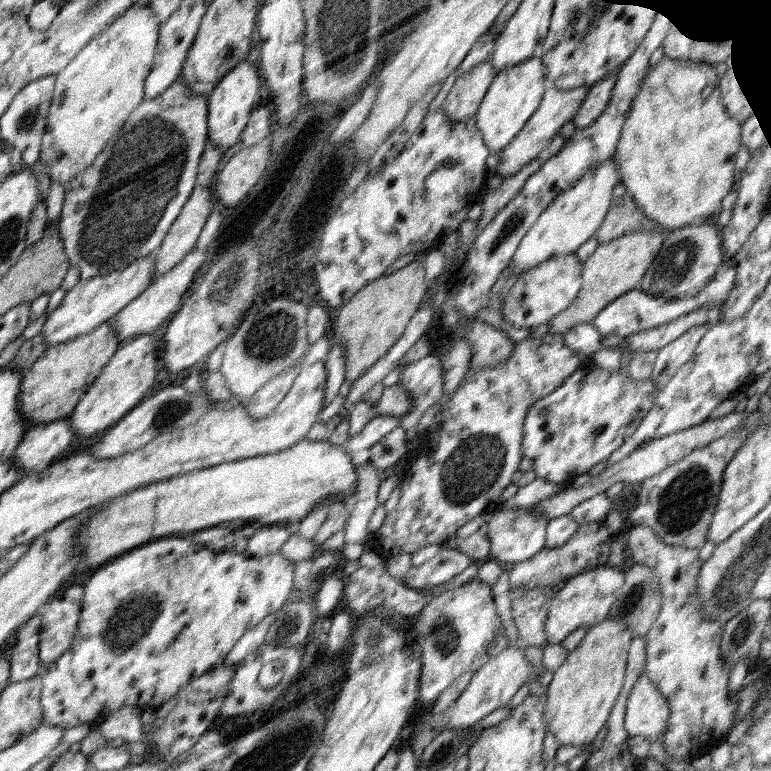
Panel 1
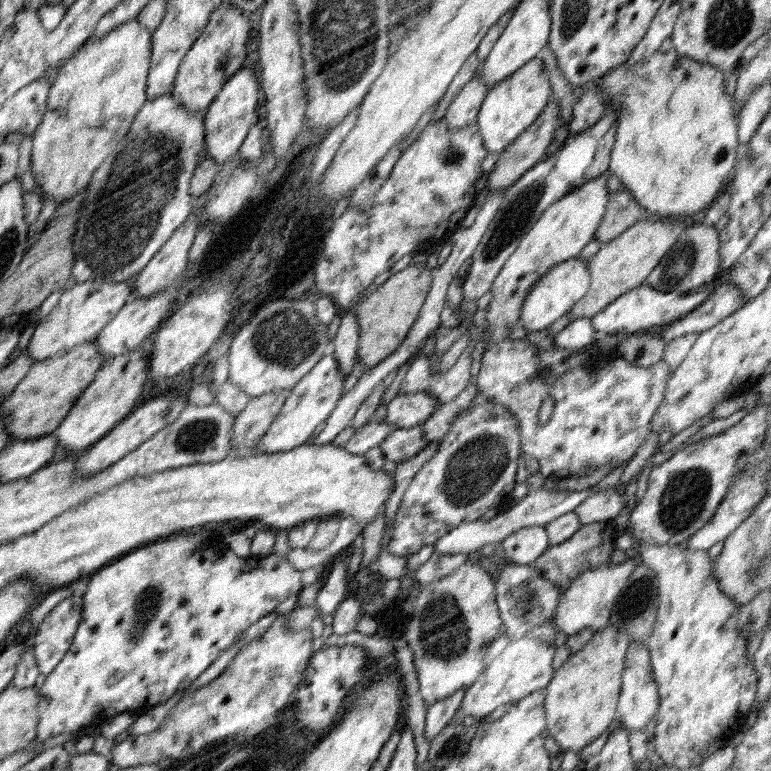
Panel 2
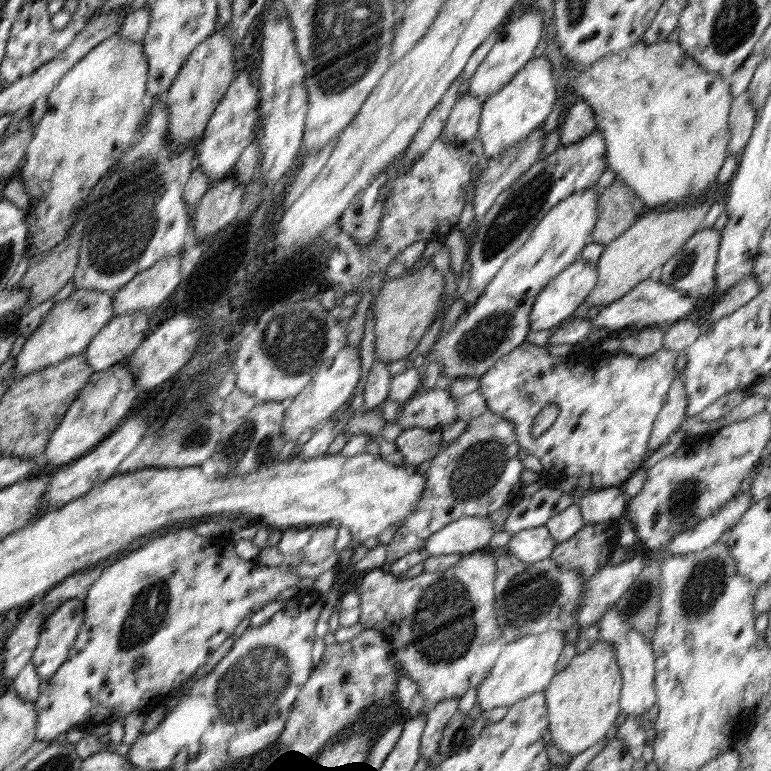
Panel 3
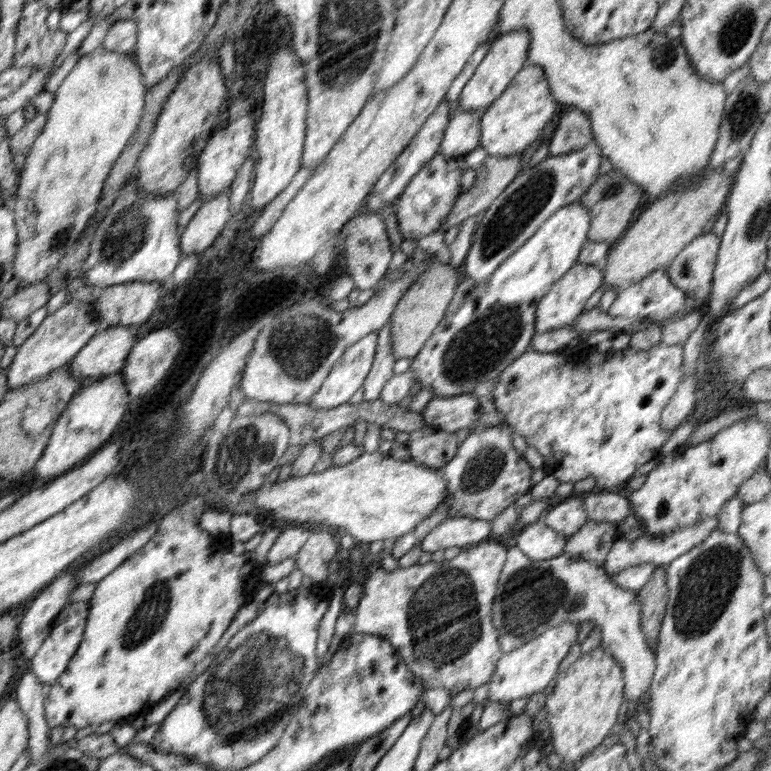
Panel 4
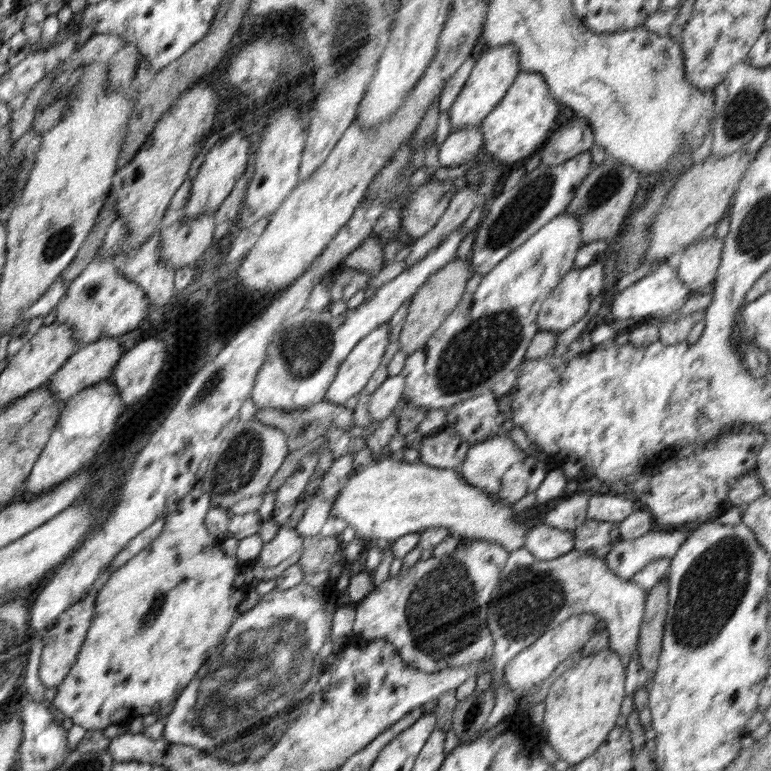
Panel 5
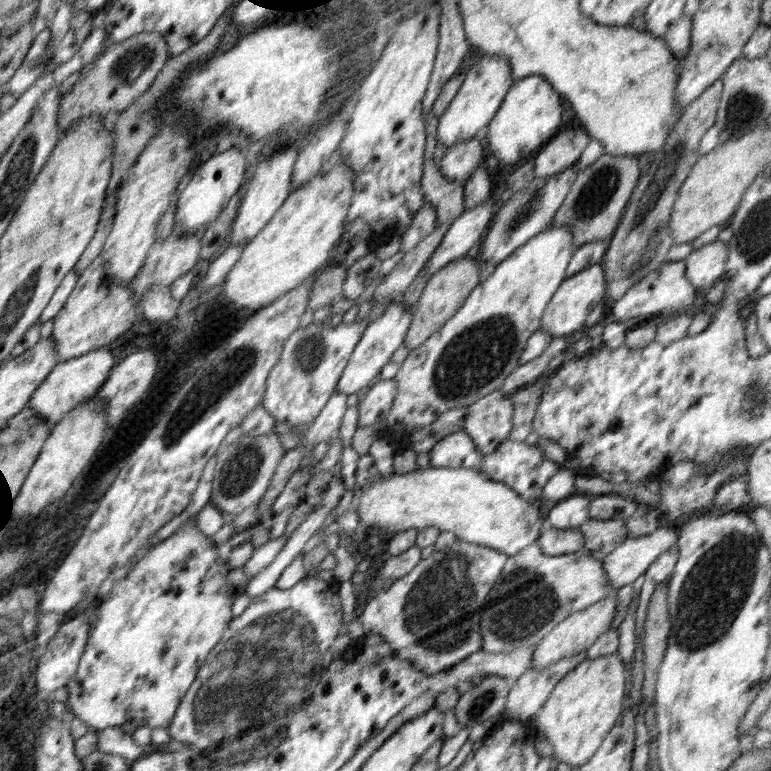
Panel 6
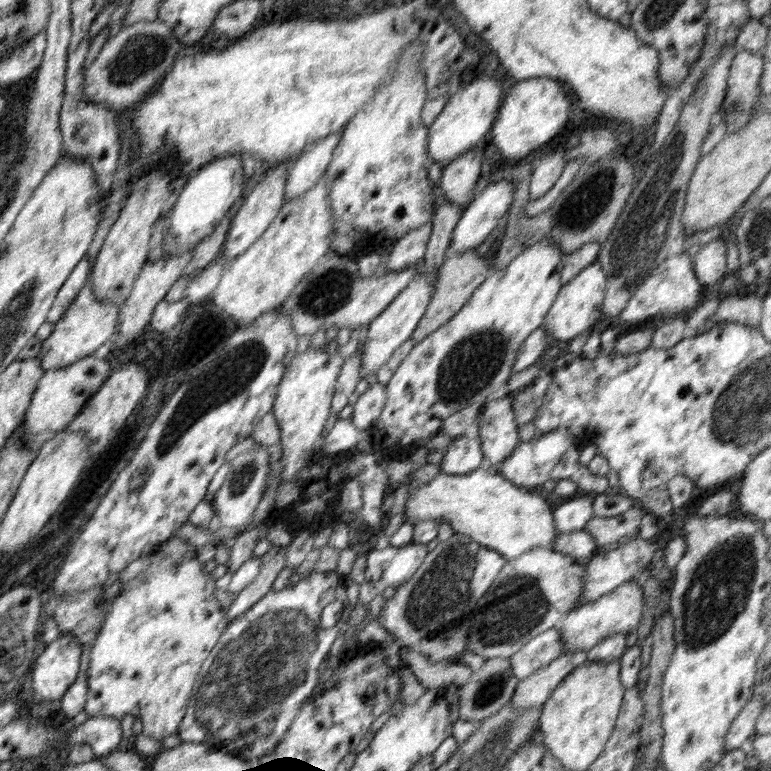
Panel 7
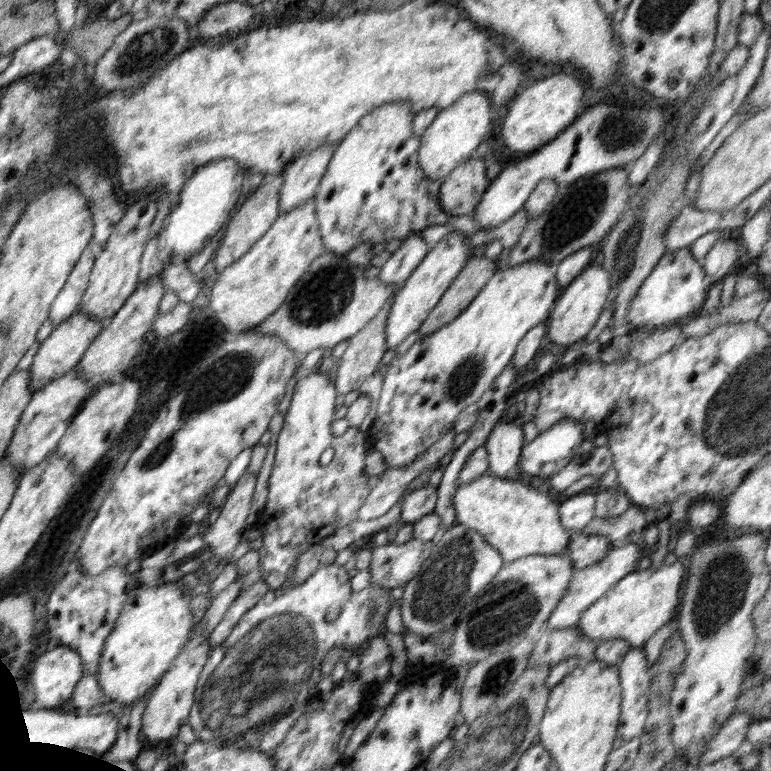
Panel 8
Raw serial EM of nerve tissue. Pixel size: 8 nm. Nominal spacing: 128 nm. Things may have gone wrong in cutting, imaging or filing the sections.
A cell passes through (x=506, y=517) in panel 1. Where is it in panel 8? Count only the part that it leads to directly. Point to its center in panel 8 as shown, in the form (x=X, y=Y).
(x=585, y=551)

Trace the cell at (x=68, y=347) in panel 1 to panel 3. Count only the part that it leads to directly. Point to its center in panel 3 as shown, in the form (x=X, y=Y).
(x=29, y=415)

